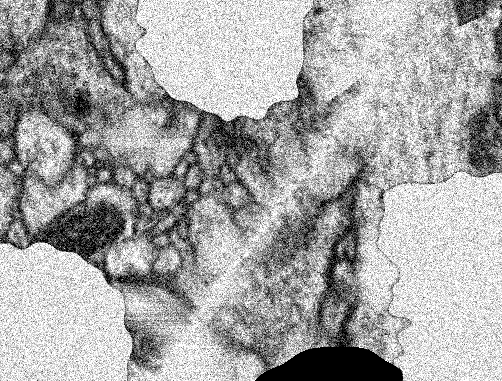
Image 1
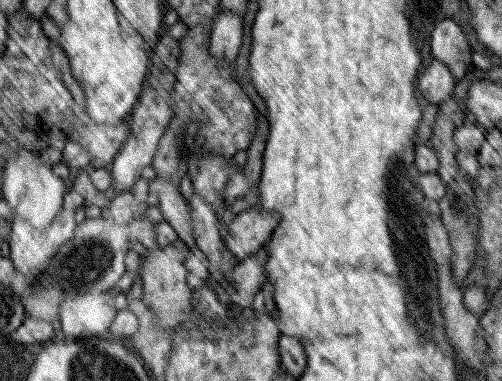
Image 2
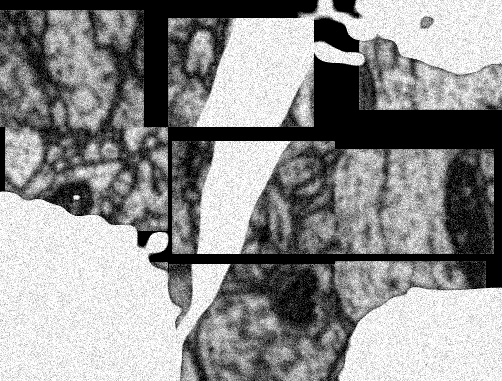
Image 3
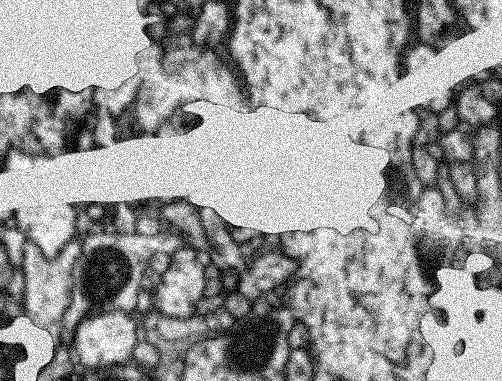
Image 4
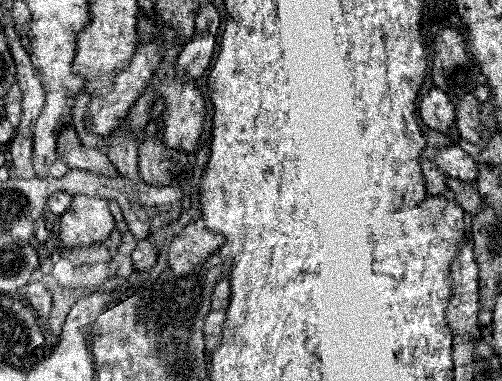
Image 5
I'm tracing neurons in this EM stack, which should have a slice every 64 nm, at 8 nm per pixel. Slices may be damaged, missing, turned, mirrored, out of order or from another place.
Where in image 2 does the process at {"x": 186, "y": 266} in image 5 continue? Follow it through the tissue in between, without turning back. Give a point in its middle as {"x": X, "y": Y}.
{"x": 249, "y": 231}

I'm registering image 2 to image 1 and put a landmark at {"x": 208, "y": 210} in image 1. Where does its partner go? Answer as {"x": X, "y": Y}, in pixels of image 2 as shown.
{"x": 163, "y": 271}

